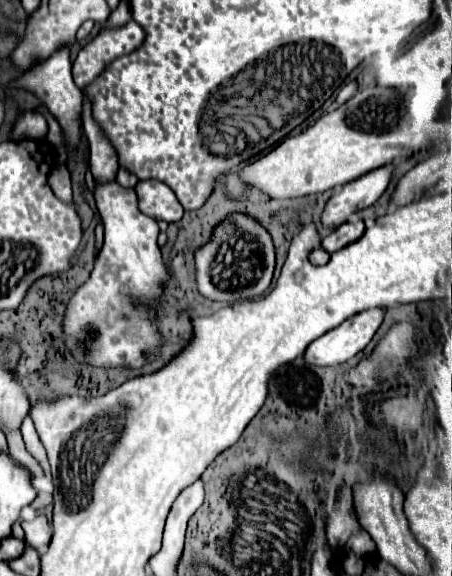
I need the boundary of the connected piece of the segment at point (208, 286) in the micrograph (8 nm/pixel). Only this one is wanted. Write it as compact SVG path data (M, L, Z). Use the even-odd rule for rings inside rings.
M230 214L214 230L210 240L194 252L198 292L212 302L234 304L262 296L274 274L274 242L268 230L246 214Z

